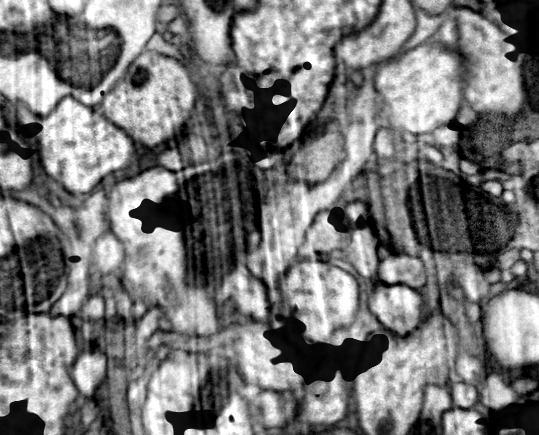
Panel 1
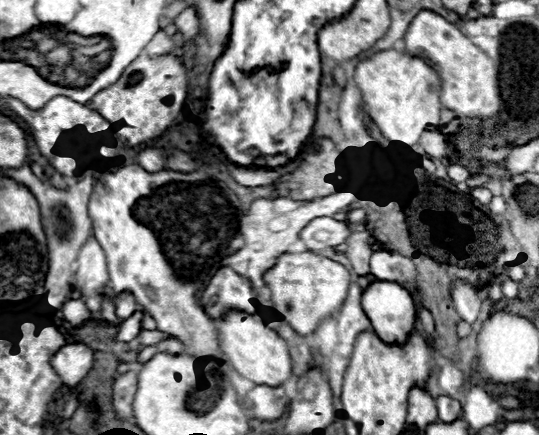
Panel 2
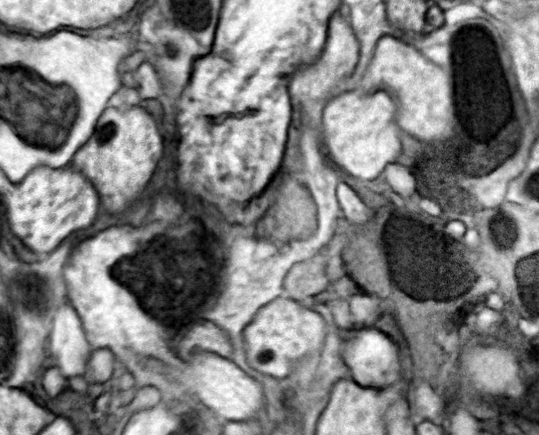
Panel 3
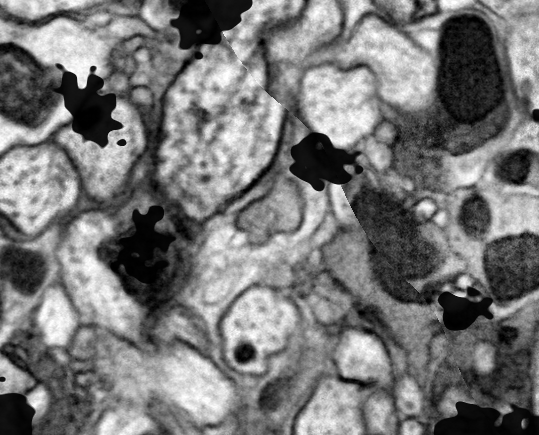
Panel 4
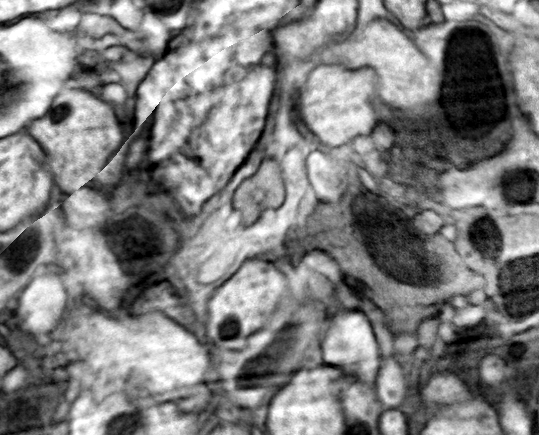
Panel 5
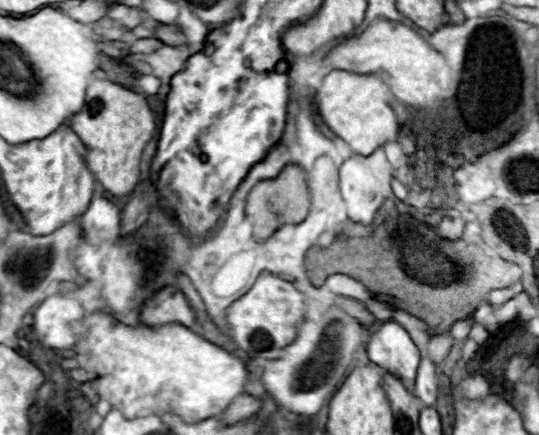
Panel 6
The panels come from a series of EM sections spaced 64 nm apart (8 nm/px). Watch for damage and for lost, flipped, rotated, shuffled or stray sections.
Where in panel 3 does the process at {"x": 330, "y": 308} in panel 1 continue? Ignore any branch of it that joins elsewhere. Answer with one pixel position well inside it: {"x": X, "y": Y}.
{"x": 283, "y": 333}

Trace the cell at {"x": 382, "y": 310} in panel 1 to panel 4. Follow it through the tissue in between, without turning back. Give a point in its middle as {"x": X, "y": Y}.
{"x": 361, "y": 357}

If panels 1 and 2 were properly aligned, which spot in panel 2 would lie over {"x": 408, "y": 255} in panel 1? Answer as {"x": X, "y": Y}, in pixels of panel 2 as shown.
{"x": 401, "y": 256}

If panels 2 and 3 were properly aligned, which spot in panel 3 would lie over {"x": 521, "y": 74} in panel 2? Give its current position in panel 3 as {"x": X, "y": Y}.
{"x": 476, "y": 85}

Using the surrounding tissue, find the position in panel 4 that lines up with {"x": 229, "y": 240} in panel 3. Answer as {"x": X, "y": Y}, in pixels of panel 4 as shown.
{"x": 209, "y": 225}

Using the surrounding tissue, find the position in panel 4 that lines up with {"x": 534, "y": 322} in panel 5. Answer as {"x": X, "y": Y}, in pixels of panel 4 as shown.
{"x": 523, "y": 306}

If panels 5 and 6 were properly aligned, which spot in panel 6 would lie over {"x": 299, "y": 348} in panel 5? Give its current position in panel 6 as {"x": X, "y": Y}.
{"x": 344, "y": 352}

